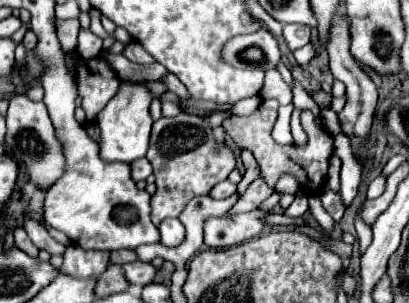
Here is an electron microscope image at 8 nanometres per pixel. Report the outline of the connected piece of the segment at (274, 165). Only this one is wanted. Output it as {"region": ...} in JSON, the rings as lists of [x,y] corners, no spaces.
{"region":[[[261,105],[249,115],[249,117],[229,117],[223,121],[223,129],[225,133],[233,139],[233,143],[239,149],[249,149],[257,163],[259,163],[259,177],[265,177],[265,183],[273,189],[275,183],[281,179],[281,175],[289,173],[297,179],[299,187],[307,193],[307,195],[319,195],[325,183],[325,175],[327,175],[327,165],[329,165],[329,157],[333,155],[333,137],[315,121],[315,115],[311,111],[303,111],[301,113],[301,127],[307,133],[307,143],[305,145],[277,145],[271,137],[271,129],[275,123],[275,111],[271,109],[263,109]]]}

